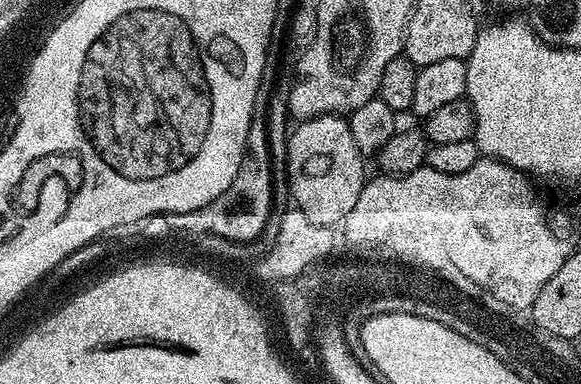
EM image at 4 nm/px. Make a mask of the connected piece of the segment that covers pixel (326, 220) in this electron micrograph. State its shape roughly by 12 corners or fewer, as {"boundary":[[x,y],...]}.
{"boundary":[[338,114],[301,121],[286,144],[293,203],[341,225],[364,154]]}

